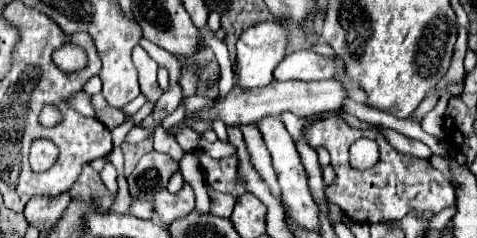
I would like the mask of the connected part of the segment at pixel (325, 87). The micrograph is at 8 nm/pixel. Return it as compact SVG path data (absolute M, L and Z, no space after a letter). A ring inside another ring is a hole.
M272 80L272 84L268 84L264 88L256 88L252 92L240 92L240 88L232 88L232 92L224 100L216 102L214 108L196 112L196 118L204 120L204 122L214 122L216 118L220 118L228 126L230 124L256 124L264 116L280 116L282 112L292 112L296 116L310 118L310 116L322 114L322 112L338 110L344 98L346 98L346 90L336 80L308 82L308 84L298 82L298 80L290 80L290 82Z

